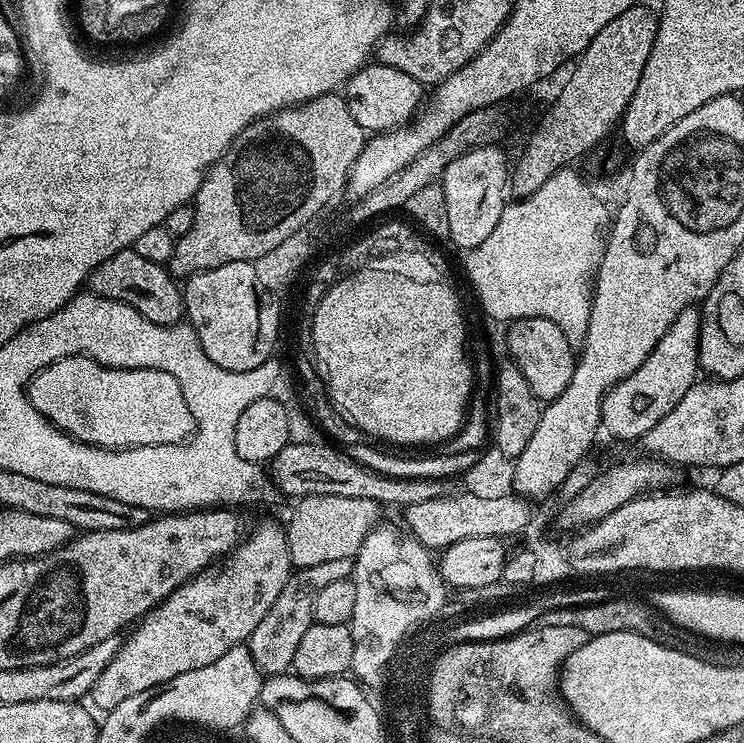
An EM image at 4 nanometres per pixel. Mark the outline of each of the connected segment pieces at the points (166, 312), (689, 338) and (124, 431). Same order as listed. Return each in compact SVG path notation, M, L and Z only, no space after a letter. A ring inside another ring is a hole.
M135 247L124 248L118 254L110 254L102 266L93 270L86 281L87 287L102 298L134 306L142 318L159 324L178 324L185 319L184 294L177 277L158 262L149 262L136 253Z
M695 307L682 310L678 318L662 334L658 346L622 382L618 382L604 395L602 402L602 414L600 423L605 433L609 432L616 440L636 440L639 441L646 434L646 430L651 430L678 402L682 402L682 394L690 390L690 386L697 383L698 369L700 368L700 355L698 346L700 345L700 313Z
M67 356L36 373L26 391L34 410L42 413L55 428L60 428L68 436L78 434L82 443L97 444L100 448L184 444L198 424L190 414L190 406L186 406L186 398L182 398L178 378L157 368L111 368L89 356Z

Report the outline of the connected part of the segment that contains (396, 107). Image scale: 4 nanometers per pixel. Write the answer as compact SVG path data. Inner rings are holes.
M369 62L359 68L346 85L348 109L354 122L358 122L358 126L372 134L403 128L420 111L425 96L425 85L410 78L410 74L394 70L394 66L386 66L379 62Z

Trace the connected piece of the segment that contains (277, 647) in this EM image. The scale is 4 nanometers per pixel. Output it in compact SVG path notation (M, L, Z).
M338 558L334 562L322 562L319 566L306 566L297 568L288 577L286 586L282 586L282 594L274 598L274 606L262 614L262 622L254 626L249 634L246 647L254 658L254 666L258 666L261 677L280 676L289 671L294 662L294 654L298 650L298 642L302 642L306 630L314 623L314 602L318 599L318 593L330 582L347 580L353 575L354 564L352 560Z

